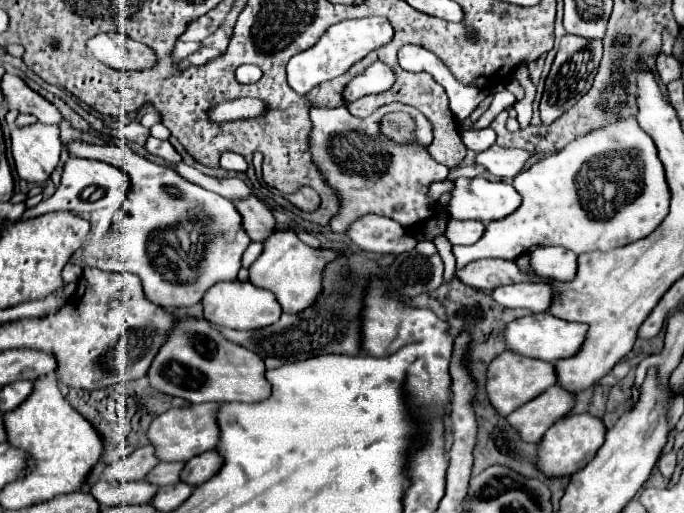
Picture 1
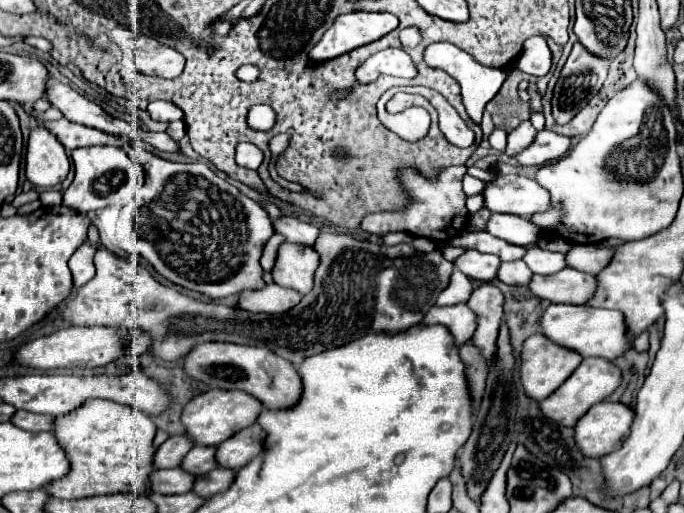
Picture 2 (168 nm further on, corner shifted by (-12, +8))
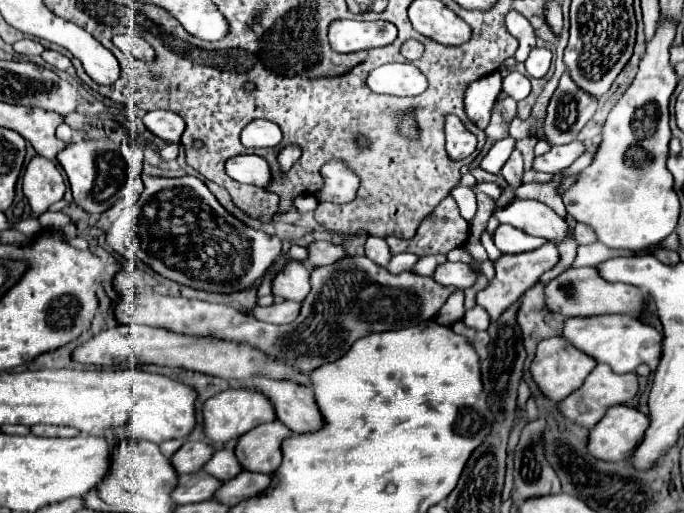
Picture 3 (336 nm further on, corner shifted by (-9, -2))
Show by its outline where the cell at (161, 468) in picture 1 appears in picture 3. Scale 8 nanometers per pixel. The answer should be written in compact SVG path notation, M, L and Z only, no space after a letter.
M217 449L213 453L213 457L205 463L203 469L205 469L205 473L209 473L211 477L215 477L219 481L233 479L237 473L241 473L241 467L231 449Z

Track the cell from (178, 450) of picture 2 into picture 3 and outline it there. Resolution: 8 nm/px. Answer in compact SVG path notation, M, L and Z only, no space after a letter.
M185 441L181 445L181 449L171 457L171 465L173 465L177 475L195 473L195 471L199 471L209 461L213 451L215 451L215 447L209 445L209 443Z

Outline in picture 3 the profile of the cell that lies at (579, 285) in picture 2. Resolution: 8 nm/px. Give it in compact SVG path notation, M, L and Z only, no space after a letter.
M595 267L567 269L553 281L545 285L545 305L549 311L561 313L565 317L587 317L587 315L603 315L603 313L629 313L637 315L643 305L643 293L635 285L625 283L609 283L597 275Z

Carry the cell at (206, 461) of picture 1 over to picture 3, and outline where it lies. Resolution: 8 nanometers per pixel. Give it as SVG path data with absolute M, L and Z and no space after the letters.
M281 421L263 423L241 435L235 447L235 457L243 471L273 473L281 463L281 441L289 435L291 431Z

